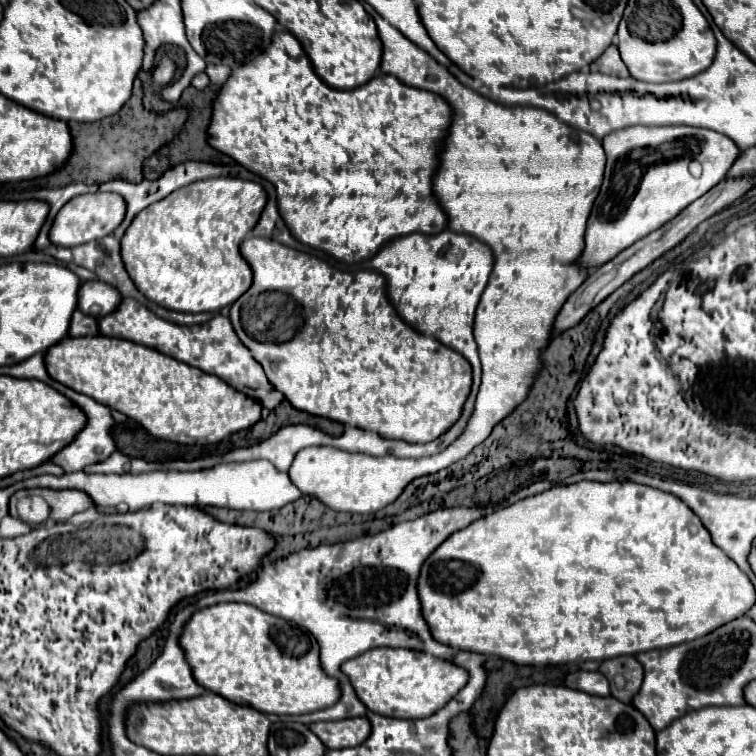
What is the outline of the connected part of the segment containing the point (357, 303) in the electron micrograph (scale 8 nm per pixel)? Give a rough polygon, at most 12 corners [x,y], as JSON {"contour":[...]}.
{"contour":[[250,236],[238,338],[294,408],[432,442],[472,366],[386,278]]}

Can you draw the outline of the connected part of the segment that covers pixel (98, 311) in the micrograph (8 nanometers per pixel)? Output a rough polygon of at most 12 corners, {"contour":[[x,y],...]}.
{"contour":[[106,282],[82,284],[78,308],[102,318],[112,314],[122,294]]}

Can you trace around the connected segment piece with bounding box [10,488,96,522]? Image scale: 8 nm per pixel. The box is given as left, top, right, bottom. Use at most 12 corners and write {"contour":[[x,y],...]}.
{"contour":[[20,490],[10,498],[10,516],[26,494],[50,504],[52,522],[68,522],[74,514],[96,510],[82,490]]}

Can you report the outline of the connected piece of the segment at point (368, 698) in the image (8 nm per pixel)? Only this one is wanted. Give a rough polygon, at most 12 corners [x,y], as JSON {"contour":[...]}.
{"contour":[[372,648],[342,664],[368,710],[426,718],[468,682],[454,662]]}

